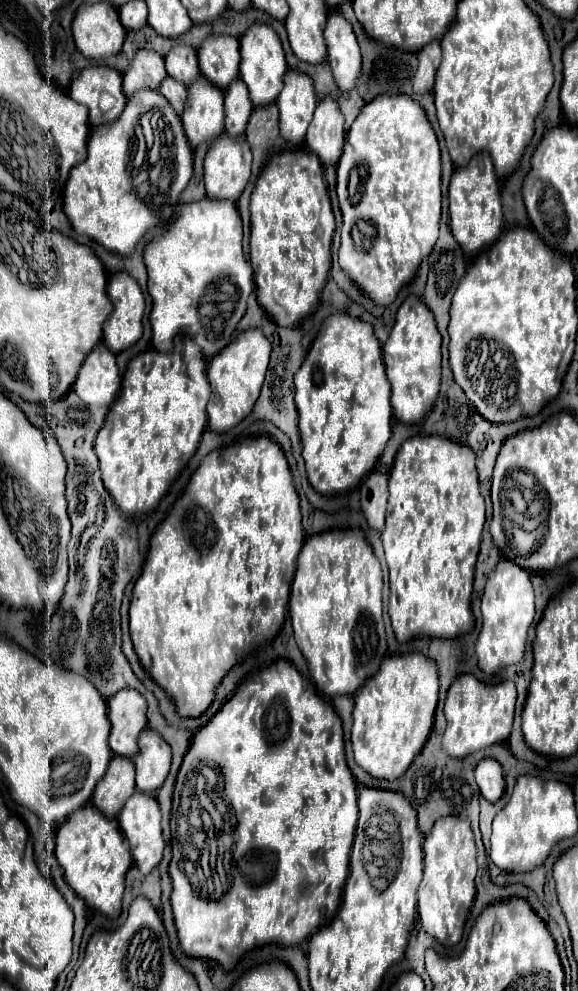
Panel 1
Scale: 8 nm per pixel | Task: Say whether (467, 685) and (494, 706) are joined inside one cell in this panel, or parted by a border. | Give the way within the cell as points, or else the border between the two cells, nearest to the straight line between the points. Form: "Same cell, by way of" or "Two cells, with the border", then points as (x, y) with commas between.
Same cell, by way of (483, 692)

